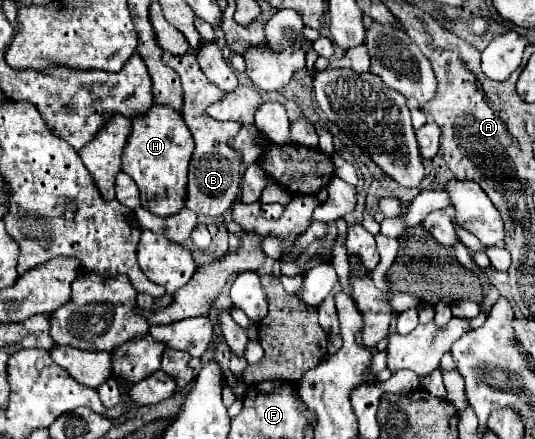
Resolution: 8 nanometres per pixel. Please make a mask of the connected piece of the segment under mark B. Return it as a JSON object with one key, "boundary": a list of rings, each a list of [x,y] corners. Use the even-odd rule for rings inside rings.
{"boundary":[[[164,53],[164,63],[168,67],[172,67],[182,81],[182,89],[184,89],[184,105],[182,105],[182,119],[186,121],[196,149],[190,161],[190,171],[188,171],[188,199],[186,199],[186,207],[198,215],[206,215],[206,217],[220,217],[226,209],[230,209],[238,195],[240,195],[240,183],[242,183],[242,157],[240,151],[234,149],[230,145],[228,139],[238,135],[240,125],[236,125],[236,121],[216,121],[212,119],[206,109],[220,101],[224,97],[224,91],[218,89],[214,83],[210,83],[204,73],[200,71],[200,67],[196,65],[196,57],[194,53],[186,53],[186,55],[170,55]]]}

